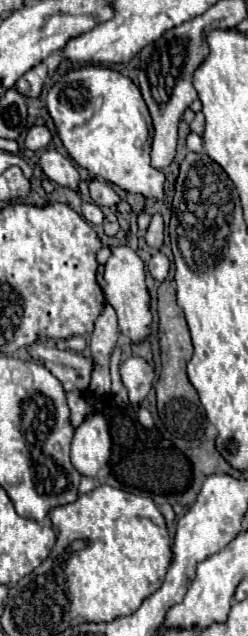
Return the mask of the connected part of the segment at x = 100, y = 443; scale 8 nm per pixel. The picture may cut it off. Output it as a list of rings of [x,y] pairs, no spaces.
[[[102,414],[86,416],[84,424],[78,426],[72,438],[72,452],[70,460],[72,466],[82,474],[96,478],[98,470],[106,466],[110,458],[110,432],[106,418]]]

